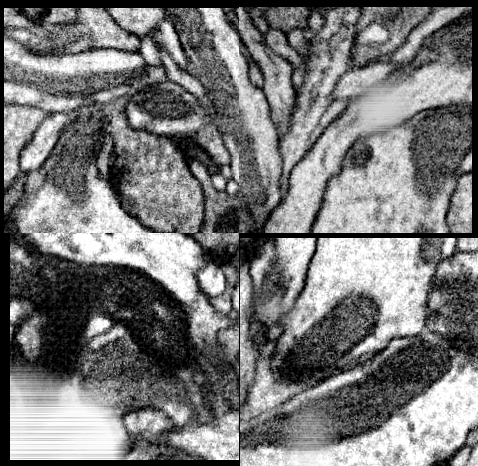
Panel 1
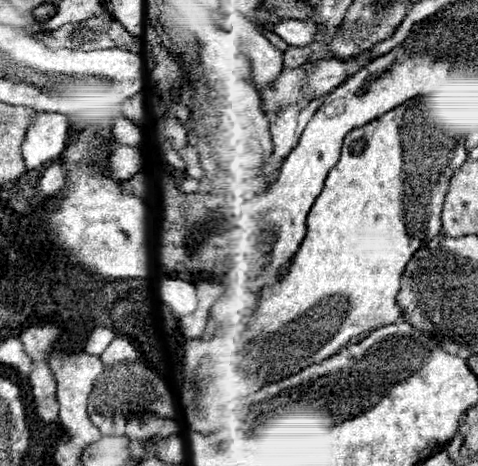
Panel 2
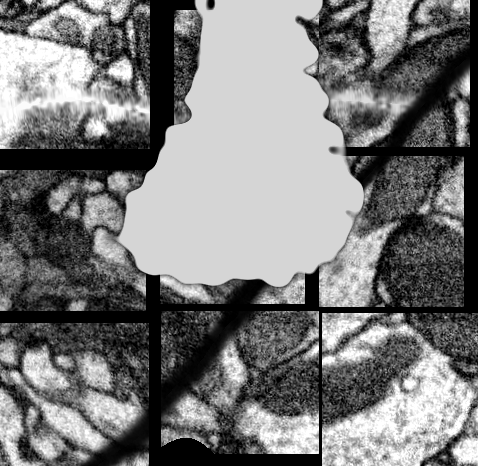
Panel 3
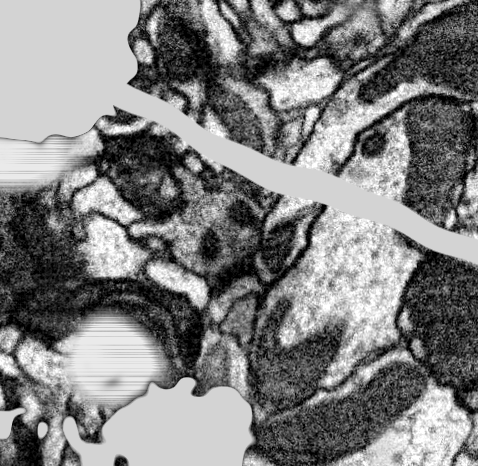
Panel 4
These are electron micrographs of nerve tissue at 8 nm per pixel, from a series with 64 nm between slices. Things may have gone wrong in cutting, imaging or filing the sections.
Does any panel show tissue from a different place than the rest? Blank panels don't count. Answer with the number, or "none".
none

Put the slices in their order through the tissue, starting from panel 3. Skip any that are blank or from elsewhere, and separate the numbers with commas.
3, 4, 2, 1

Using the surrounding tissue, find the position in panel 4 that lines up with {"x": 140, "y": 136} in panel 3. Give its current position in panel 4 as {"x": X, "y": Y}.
{"x": 126, "y": 145}

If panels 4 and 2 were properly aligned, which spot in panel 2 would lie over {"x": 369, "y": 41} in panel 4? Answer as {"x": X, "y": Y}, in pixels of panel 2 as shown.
{"x": 355, "y": 41}

